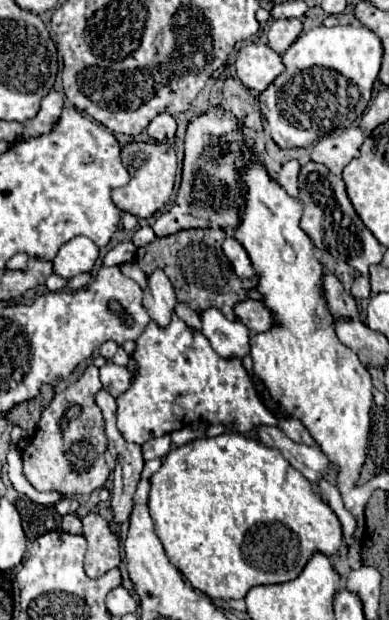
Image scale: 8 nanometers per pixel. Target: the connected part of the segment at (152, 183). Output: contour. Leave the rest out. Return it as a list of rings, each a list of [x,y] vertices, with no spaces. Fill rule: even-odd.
[[[130,143],[122,149],[122,161],[128,167],[130,181],[128,185],[114,189],[112,201],[116,203],[118,209],[148,219],[158,209],[162,209],[172,195],[174,175],[176,175],[176,153],[170,145],[162,143]]]

